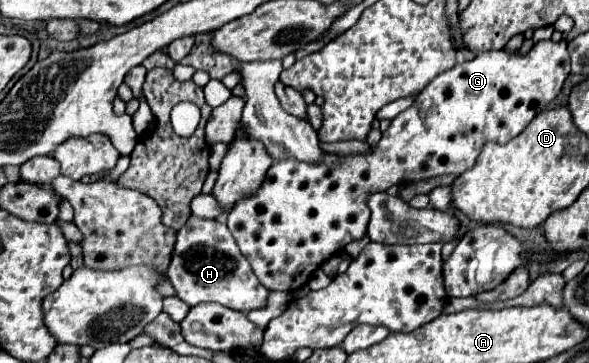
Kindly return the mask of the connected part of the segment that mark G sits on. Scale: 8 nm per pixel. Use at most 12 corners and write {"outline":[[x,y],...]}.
{"outline":[[567,42],[435,76],[369,156],[281,160],[227,228],[293,292],[367,196],[473,168],[569,76]]}

